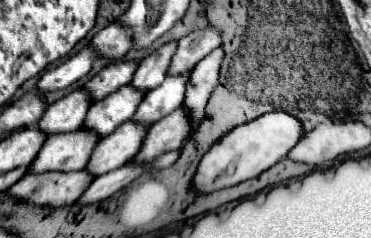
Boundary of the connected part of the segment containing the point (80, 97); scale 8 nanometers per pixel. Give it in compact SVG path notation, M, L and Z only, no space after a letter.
M76 89L70 95L62 97L60 101L52 103L42 121L38 123L38 127L44 133L66 133L66 131L76 131L78 127L82 127L82 119L86 119L86 113L90 109L92 101L90 97L86 97L86 89Z

